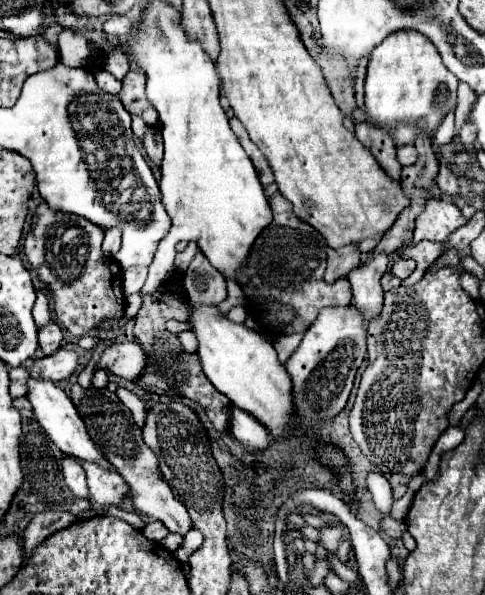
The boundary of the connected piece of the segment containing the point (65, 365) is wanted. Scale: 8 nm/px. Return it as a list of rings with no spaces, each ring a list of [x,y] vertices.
[[[60,348],[56,354],[36,360],[30,374],[36,378],[42,376],[46,380],[60,382],[60,380],[66,380],[76,370],[76,366],[78,366],[78,352]]]

